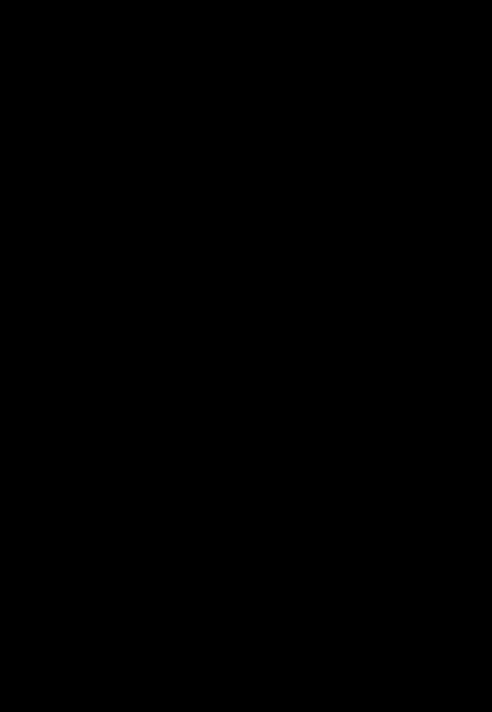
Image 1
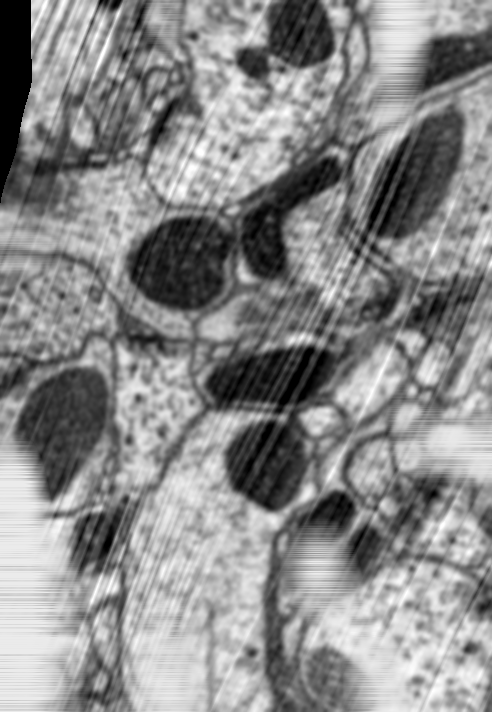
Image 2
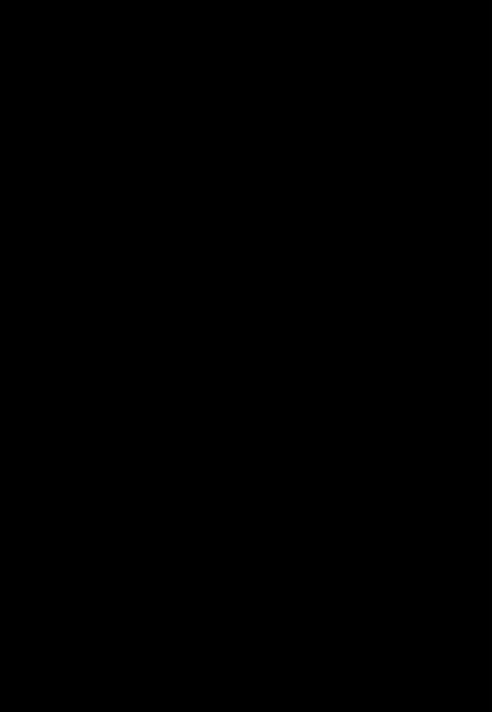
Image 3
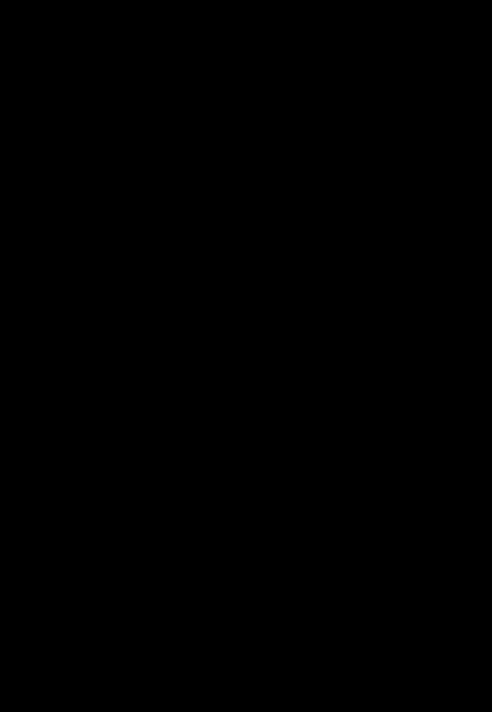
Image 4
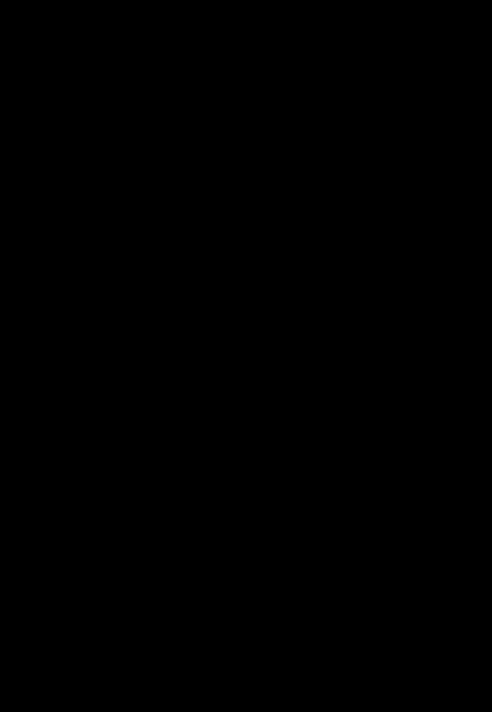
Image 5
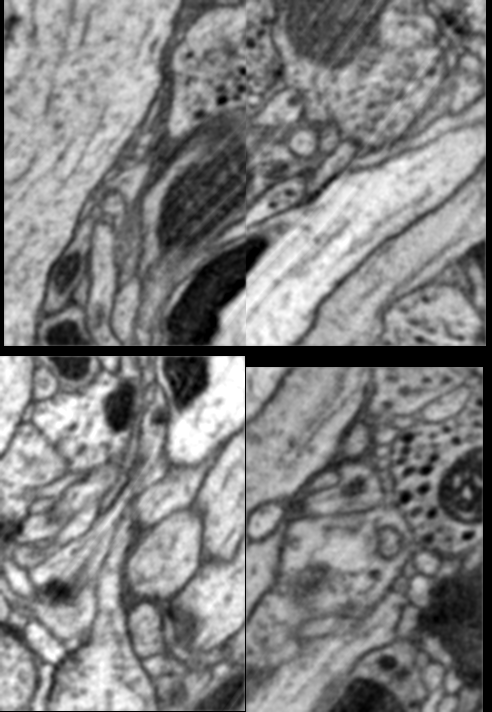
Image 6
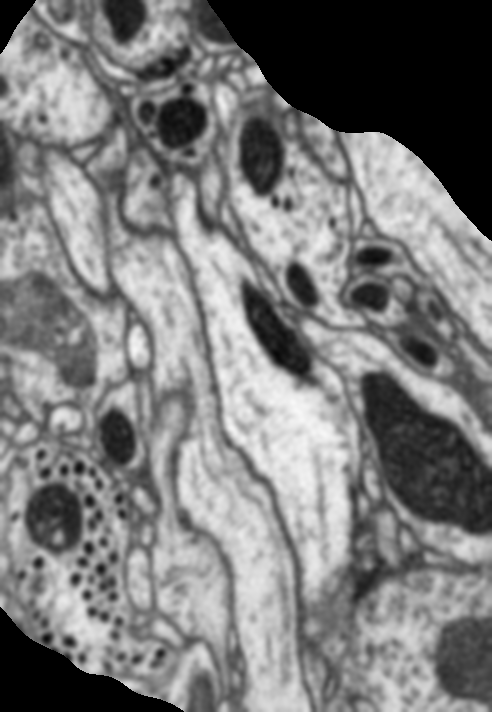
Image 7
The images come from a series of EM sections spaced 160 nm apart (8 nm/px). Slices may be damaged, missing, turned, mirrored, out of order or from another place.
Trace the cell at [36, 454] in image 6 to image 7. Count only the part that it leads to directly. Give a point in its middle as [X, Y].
[318, 131]

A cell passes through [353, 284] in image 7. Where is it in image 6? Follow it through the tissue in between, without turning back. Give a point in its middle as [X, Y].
[103, 277]

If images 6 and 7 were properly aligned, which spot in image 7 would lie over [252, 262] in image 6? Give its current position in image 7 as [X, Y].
[336, 447]

